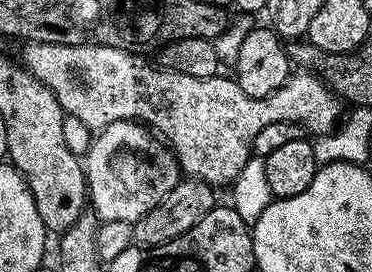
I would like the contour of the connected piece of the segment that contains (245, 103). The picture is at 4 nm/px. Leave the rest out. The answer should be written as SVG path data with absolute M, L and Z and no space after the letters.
M31 42L24 47L25 59L23 65L25 69L30 70L44 86L51 88L51 92L55 96L55 100L59 100L61 109L71 118L78 118L87 124L89 129L96 132L104 126L109 126L113 122L139 122L149 127L154 135L160 136L165 145L172 150L173 155L177 158L177 165L181 168L182 175L188 176L190 179L198 182L205 182L214 188L220 186L228 187L237 177L239 172L243 172L243 168L249 163L249 159L254 157L253 141L255 136L259 136L262 128L267 128L267 124L279 124L280 122L294 122L300 126L302 131L308 132L313 136L328 134L340 123L343 117L343 103L326 84L322 78L317 77L312 72L297 72L285 81L275 92L271 92L271 96L263 96L262 98L252 98L247 96L247 92L243 92L243 88L239 88L239 84L232 77L224 78L218 76L216 78L196 78L195 76L187 76L178 70L162 68L160 65L152 66L149 60L146 60L140 54L133 54L130 50L120 50L120 48L107 48L106 46L68 46L67 44L47 44L46 42Z

